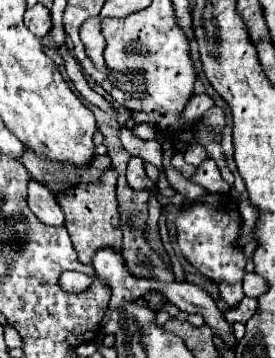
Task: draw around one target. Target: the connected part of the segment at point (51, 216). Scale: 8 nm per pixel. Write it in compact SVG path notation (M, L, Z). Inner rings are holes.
M31 180L27 186L27 202L29 208L33 210L33 214L49 226L63 226L63 210L59 208L55 196L51 194L51 190L47 190L41 182Z

